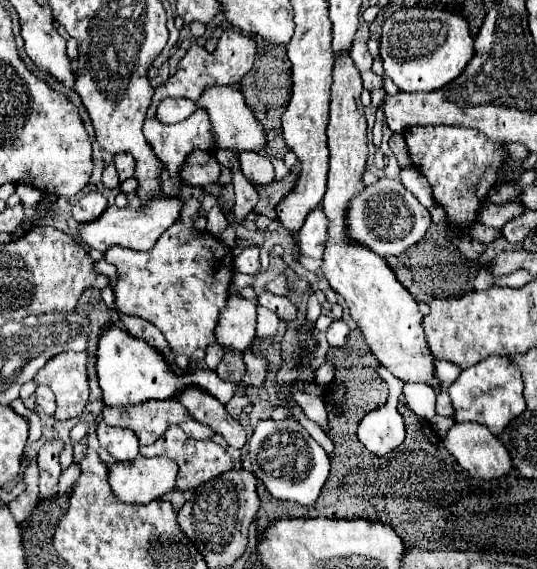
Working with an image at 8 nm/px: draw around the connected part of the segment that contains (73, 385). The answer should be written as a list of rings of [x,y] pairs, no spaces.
[[[66,351],[56,355],[52,361],[46,363],[44,369],[38,371],[34,381],[38,385],[48,385],[56,395],[58,411],[54,413],[54,417],[58,421],[74,419],[82,415],[86,407],[90,397],[86,365],[88,365],[86,351],[82,353]]]

